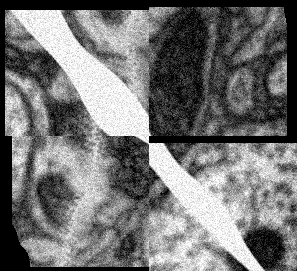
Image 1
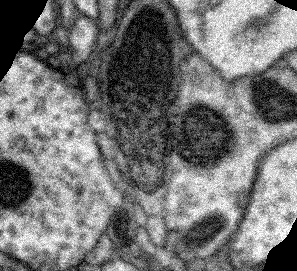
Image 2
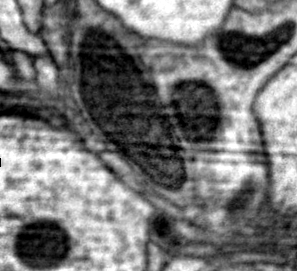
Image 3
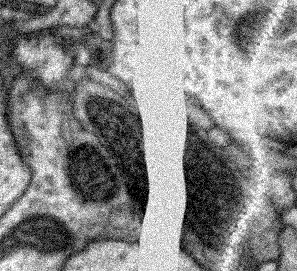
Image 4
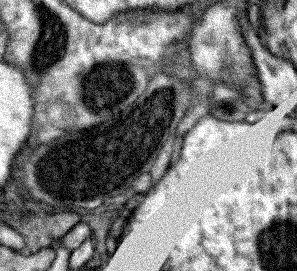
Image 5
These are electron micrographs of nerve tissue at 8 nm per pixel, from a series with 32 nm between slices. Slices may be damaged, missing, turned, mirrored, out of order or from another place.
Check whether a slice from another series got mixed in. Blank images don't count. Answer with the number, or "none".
none

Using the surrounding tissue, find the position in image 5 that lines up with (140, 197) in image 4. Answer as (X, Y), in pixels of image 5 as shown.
(84, 139)

